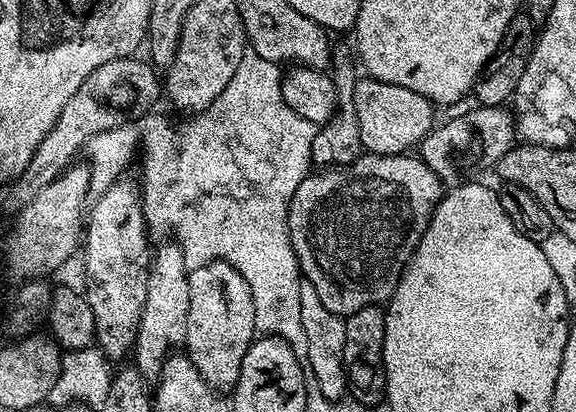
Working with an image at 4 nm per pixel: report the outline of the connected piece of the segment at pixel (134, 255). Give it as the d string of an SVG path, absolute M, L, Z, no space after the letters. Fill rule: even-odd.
M126 180L115 181L101 192L99 197L102 198L95 203L94 210L92 205L84 221L84 248L80 253L86 268L86 302L92 307L92 319L96 319L94 339L102 356L110 363L131 356L144 299L148 299L152 260L146 212L142 210L142 187L137 180Z

